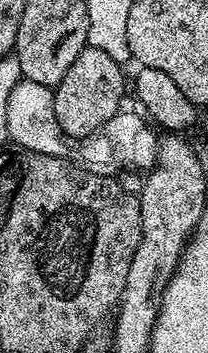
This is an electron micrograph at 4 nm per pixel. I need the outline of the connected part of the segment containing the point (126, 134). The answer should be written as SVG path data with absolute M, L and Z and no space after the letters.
M120 110L88 136L81 138L65 136L65 146L73 146L73 154L61 154L59 158L67 159L68 162L75 163L93 175L105 177L117 176L117 173L123 170L145 172L152 169L157 161L159 136L153 132L154 127L146 119L140 113L137 114Z

